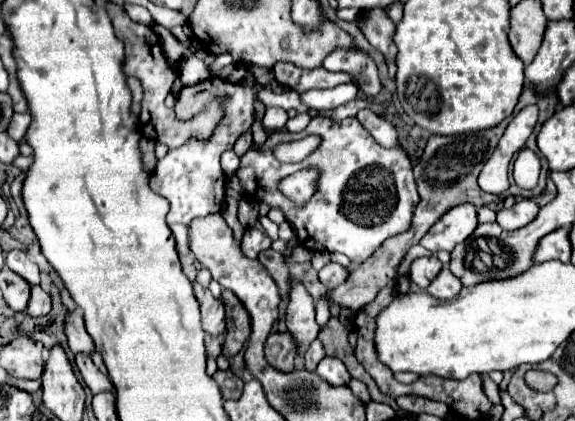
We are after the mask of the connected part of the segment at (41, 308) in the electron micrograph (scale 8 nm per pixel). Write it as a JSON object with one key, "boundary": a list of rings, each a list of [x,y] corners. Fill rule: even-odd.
{"boundary":[[[40,285],[32,287],[26,313],[32,317],[42,317],[42,315],[48,315],[48,311],[50,311],[50,295]]]}

